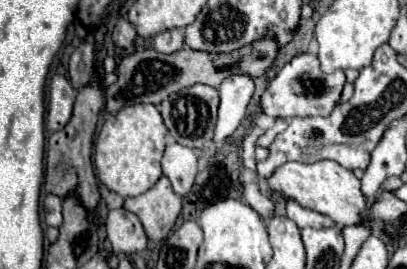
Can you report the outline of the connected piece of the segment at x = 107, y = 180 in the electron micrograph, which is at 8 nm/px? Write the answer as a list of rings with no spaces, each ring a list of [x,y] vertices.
[[[152,104],[126,106],[116,116],[108,116],[96,146],[94,146],[94,166],[98,180],[112,192],[128,198],[150,190],[162,176],[160,160],[164,156],[168,130],[162,122],[160,112]]]

